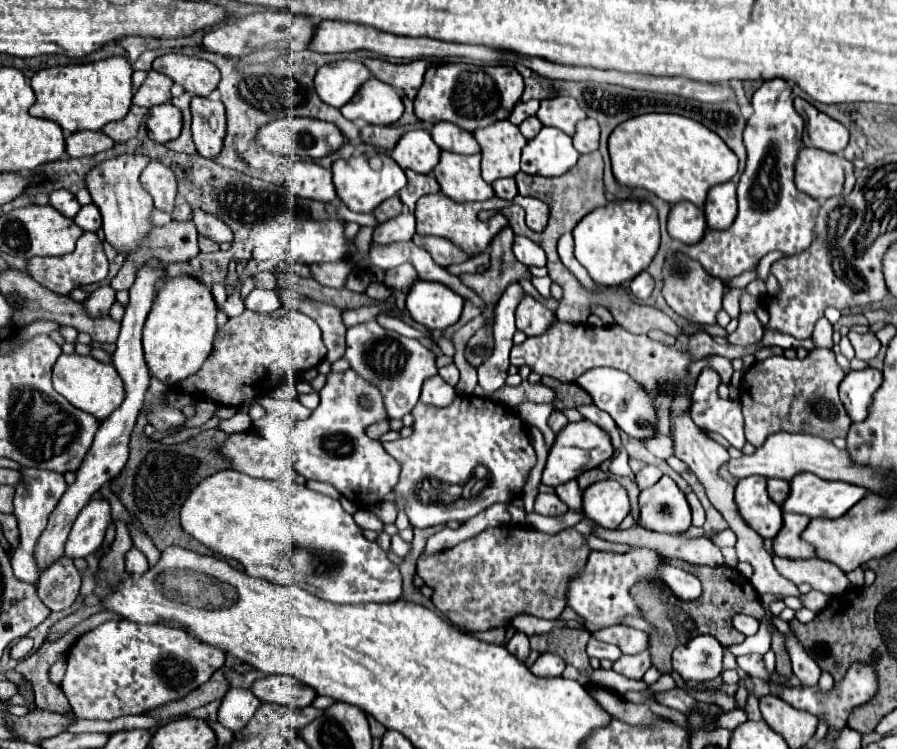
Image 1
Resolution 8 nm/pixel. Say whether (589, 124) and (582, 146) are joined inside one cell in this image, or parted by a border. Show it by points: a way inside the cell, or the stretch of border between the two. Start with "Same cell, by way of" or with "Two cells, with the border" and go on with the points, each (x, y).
Same cell, by way of (580, 145)

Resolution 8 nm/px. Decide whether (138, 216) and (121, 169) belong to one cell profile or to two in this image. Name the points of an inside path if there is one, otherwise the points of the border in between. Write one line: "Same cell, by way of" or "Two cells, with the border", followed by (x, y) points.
Same cell, by way of (132, 183), (124, 173)

